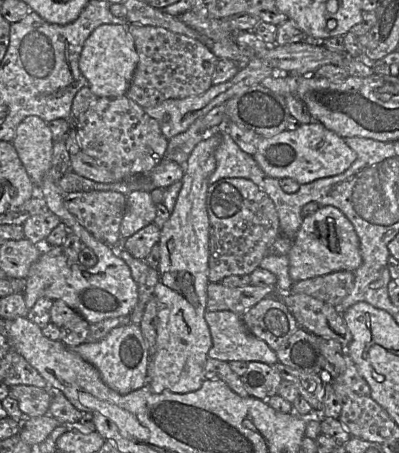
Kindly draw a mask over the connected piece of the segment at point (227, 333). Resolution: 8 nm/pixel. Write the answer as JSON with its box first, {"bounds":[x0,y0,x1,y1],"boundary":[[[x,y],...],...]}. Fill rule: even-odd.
{"bounds":[204,310,279,365],"boundary":[[[206,310],[204,318],[212,338],[208,358],[226,362],[259,361],[269,365],[279,362],[276,351],[254,336],[236,313]]]}

